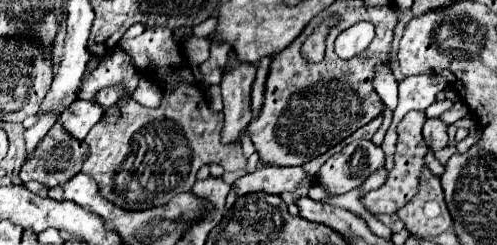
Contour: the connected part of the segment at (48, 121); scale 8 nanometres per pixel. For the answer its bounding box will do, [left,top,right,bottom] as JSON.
[25,116,59,156]

